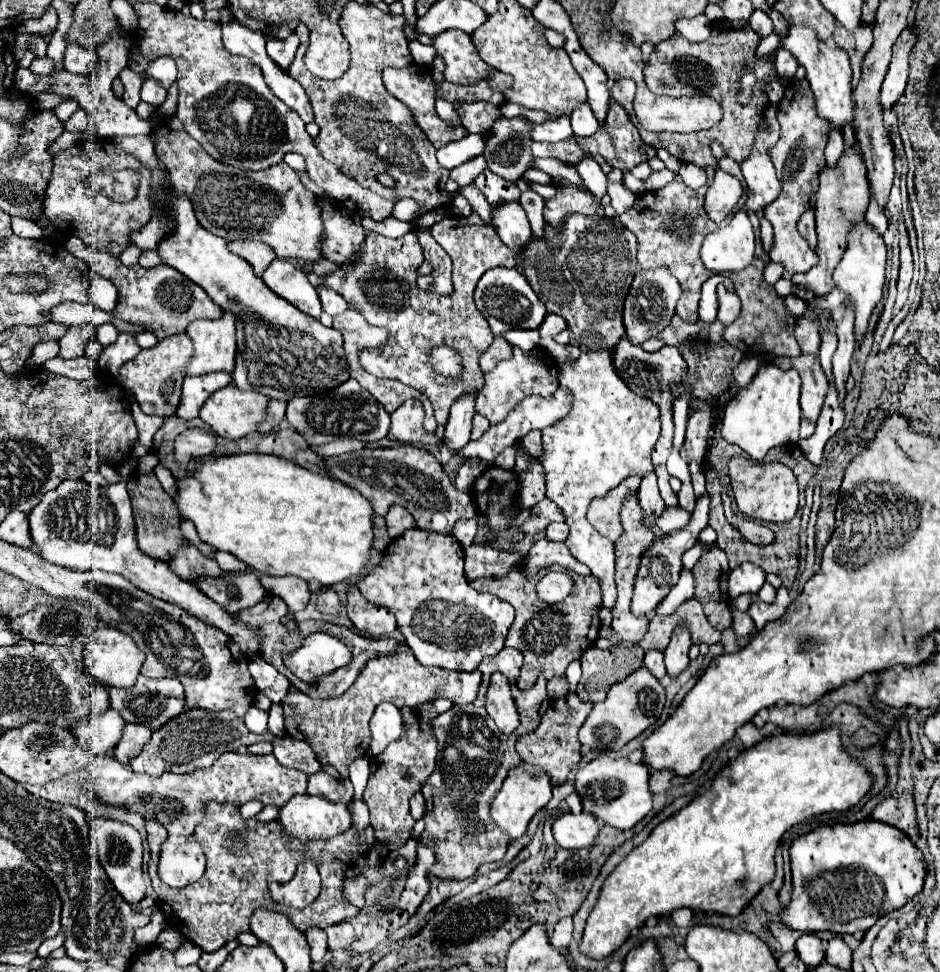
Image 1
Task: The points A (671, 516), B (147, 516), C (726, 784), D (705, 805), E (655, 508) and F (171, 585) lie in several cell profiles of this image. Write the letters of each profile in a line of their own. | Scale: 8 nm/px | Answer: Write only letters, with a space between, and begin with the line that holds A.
A
B
C D
E
F

